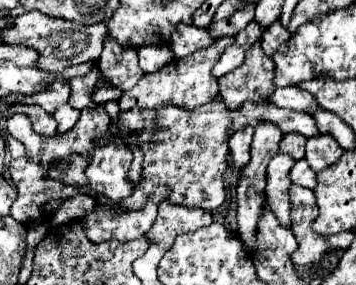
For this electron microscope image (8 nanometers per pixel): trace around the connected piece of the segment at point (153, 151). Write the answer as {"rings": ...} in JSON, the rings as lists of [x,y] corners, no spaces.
{"rings":[[[220,101],[206,103],[196,107],[194,111],[186,111],[180,107],[160,107],[158,111],[146,109],[130,109],[120,113],[118,125],[110,125],[110,135],[122,131],[138,131],[144,149],[144,167],[142,179],[134,193],[124,199],[126,209],[142,209],[148,203],[148,197],[158,187],[170,189],[170,201],[182,207],[200,207],[200,209],[216,209],[224,203],[224,169],[230,165],[228,159],[228,137],[232,131],[244,129],[246,125],[256,125],[260,121],[278,123],[282,133],[300,133],[306,139],[318,137],[320,131],[316,127],[316,119],[312,115],[302,115],[296,111],[282,111],[272,103],[244,103],[238,111],[230,111],[222,107]]]}

